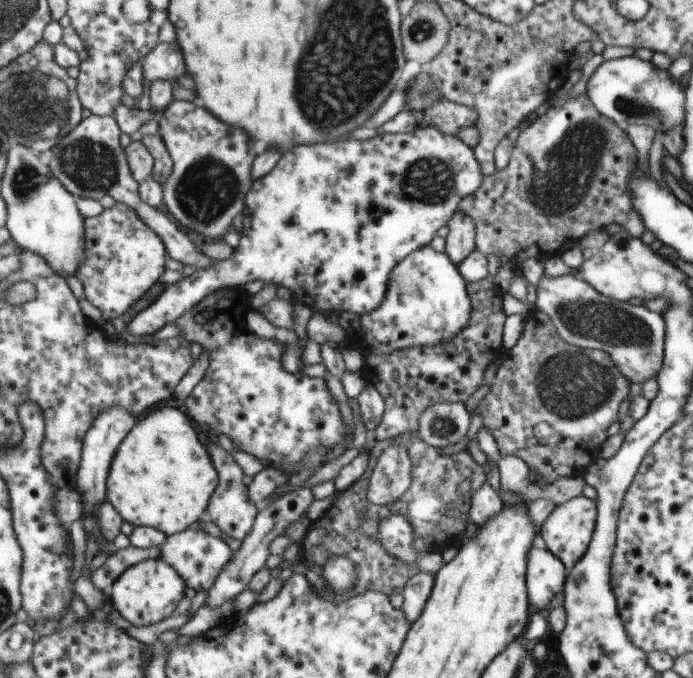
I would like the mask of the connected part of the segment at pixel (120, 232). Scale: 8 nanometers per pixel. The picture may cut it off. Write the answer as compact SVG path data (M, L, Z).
M117 203L102 216L87 218L88 250L84 266L77 275L85 286L85 296L103 313L106 321L130 312L166 272L168 248L159 232L154 232L128 204Z

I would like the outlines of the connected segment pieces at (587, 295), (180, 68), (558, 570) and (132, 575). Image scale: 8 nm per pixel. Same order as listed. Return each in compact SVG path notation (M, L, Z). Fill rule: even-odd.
M574 273L564 274L558 277L542 275L536 285L536 301L534 308L551 316L552 324L559 331L559 335L570 346L582 347L585 349L600 349L607 352L614 363L619 367L620 372L631 384L636 380L646 380L650 376L656 376L662 366L662 352L664 352L664 332L667 332L667 324L660 313L652 312L644 308L643 304L637 302L620 302L603 293L596 292L592 285L585 280L580 280Z
M178 40L161 43L145 58L143 74L150 82L167 80L176 82L188 74L186 56Z
M537 543L528 555L528 592L532 592L532 604L536 610L548 610L548 604L556 594L563 592L568 570L559 558L556 558L544 545Z
M161 556L132 566L114 585L112 605L132 625L146 627L158 624L174 615L187 596L187 581L177 568Z

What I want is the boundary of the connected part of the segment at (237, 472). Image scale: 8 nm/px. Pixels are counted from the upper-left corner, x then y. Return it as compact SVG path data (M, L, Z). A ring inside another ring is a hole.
M210 444L209 447L213 452L213 460L216 460L216 468L220 470L221 481L219 490L212 497L207 518L213 520L224 533L232 538L245 541L255 526L258 510L256 509L257 505L250 498L250 489L248 488L248 479L244 474L244 468L236 462L234 454L224 450L225 448L222 448L220 444Z

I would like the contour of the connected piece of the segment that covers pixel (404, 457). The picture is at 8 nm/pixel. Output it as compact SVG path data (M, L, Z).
M394 443L382 452L369 478L368 502L386 506L414 485L412 461L407 450L408 447Z

